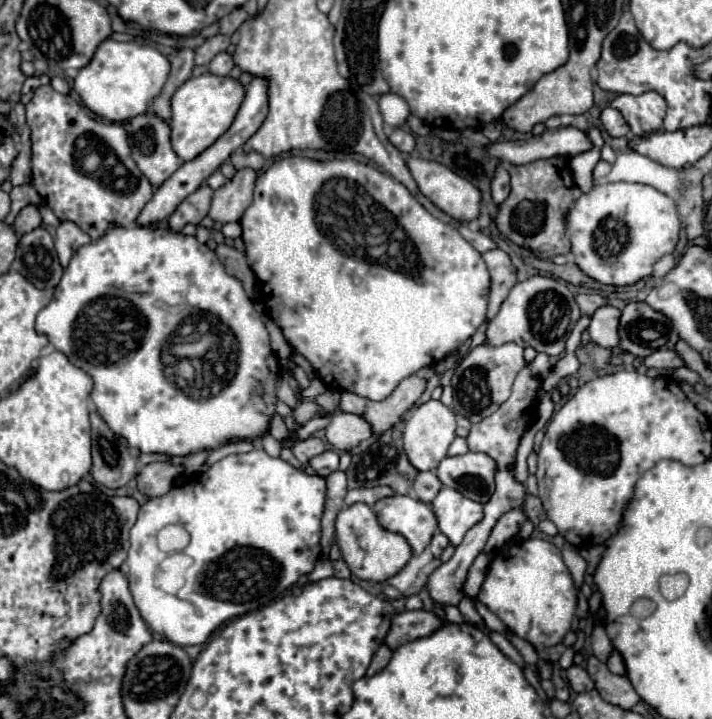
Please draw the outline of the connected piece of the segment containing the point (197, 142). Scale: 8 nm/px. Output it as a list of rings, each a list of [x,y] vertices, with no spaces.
[[[204,73],[200,77],[190,77],[172,97],[172,147],[176,155],[184,161],[198,157],[204,149],[208,149],[220,135],[228,131],[232,125],[240,103],[244,99],[244,85],[232,77],[218,77],[212,73]]]

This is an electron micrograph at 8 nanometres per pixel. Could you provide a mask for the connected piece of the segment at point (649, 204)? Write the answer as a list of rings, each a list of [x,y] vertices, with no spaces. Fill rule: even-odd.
[[[624,181],[594,185],[592,191],[584,193],[568,211],[566,225],[568,225],[568,237],[572,241],[572,253],[576,255],[578,267],[586,275],[590,275],[592,279],[604,285],[632,285],[648,277],[652,271],[652,263],[658,261],[662,255],[674,251],[680,233],[680,221],[678,221],[674,199],[656,191],[650,185],[624,183]]]

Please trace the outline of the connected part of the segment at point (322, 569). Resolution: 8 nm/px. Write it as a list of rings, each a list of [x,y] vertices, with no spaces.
[[[319,560],[316,569],[308,575],[310,581],[320,581],[320,579],[326,579],[326,577],[334,576],[335,570],[330,560]]]

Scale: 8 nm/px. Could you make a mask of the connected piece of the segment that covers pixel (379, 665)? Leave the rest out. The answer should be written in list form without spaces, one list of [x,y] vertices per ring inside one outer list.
[[[380,645],[380,649],[376,651],[376,655],[374,655],[374,659],[372,659],[370,667],[368,667],[368,675],[376,675],[376,673],[380,673],[380,671],[388,665],[390,657],[392,657],[392,651],[388,649],[388,645]]]

